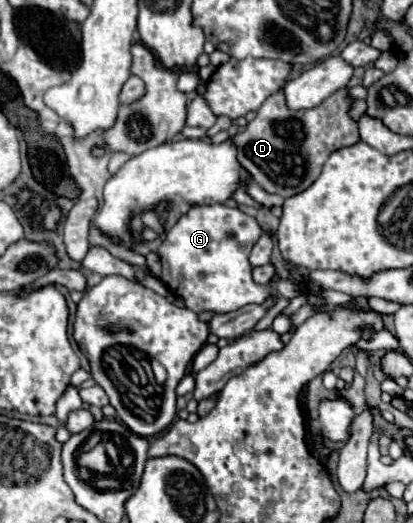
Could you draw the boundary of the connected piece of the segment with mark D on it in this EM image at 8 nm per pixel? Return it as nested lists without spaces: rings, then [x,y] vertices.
[[[347,89],[335,91],[319,107],[307,111],[287,109],[281,91],[271,95],[257,111],[257,117],[247,123],[245,131],[229,127],[229,139],[237,147],[239,165],[267,193],[277,193],[287,199],[305,191],[319,177],[323,163],[333,151],[359,141],[357,123],[349,117],[349,105]]]

